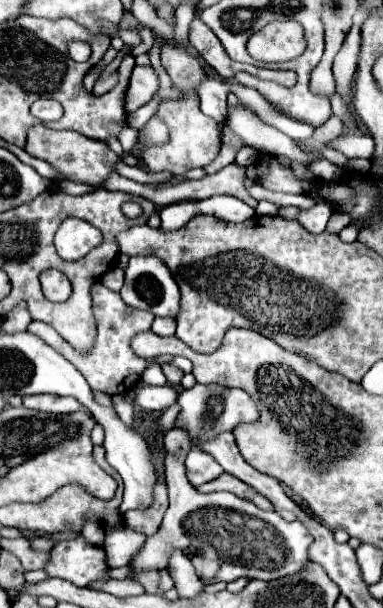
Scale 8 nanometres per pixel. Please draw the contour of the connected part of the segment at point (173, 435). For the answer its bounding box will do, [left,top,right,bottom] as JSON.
[164,430,190,452]

